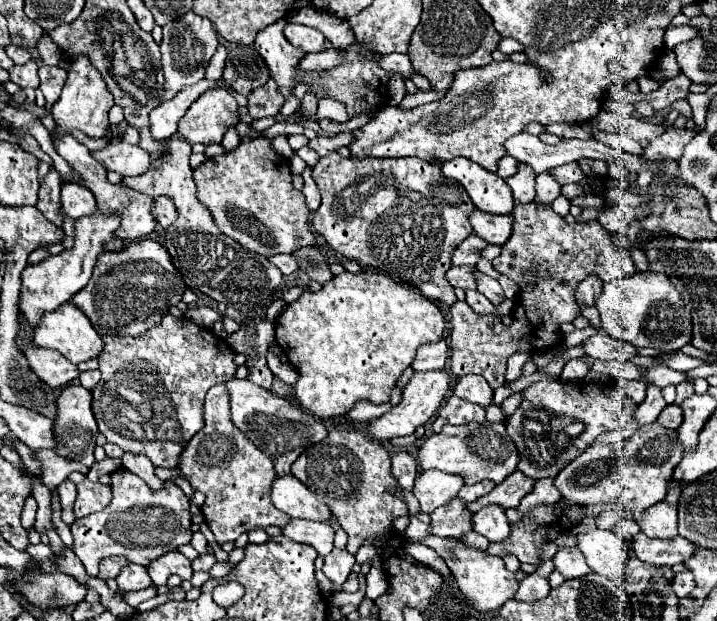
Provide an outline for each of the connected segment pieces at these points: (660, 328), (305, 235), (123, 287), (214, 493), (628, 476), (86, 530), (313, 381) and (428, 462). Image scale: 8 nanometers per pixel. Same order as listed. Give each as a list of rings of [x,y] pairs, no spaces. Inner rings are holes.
[[[637,272],[633,278],[619,278],[603,284],[601,294],[595,298],[595,308],[601,314],[601,328],[621,342],[631,342],[639,348],[661,348],[665,352],[679,350],[691,340],[691,312],[683,306],[679,292],[671,280],[661,272]]]
[[[261,136],[247,144],[239,144],[231,152],[207,158],[193,170],[197,196],[211,210],[219,230],[243,248],[263,256],[293,252],[315,244],[305,196],[301,190],[293,188],[287,162],[287,158],[273,150],[271,140]]]
[[[155,238],[133,240],[119,252],[105,252],[95,264],[95,272],[87,288],[79,290],[71,302],[85,312],[93,328],[103,334],[129,334],[141,336],[149,332],[169,312],[171,306],[181,302],[187,284],[173,266],[173,260],[163,244]]]
[[[215,384],[205,396],[205,426],[187,442],[179,456],[179,470],[193,490],[207,496],[201,512],[215,534],[217,544],[235,542],[243,532],[267,526],[283,528],[291,518],[271,504],[271,482],[275,480],[273,460],[257,450],[231,422],[229,396],[223,384]]]
[[[655,422],[647,424],[647,428],[639,428],[631,438],[613,444],[591,444],[579,458],[559,472],[555,486],[561,492],[561,498],[569,504],[619,504],[631,510],[633,518],[639,520],[649,506],[665,498],[667,482],[681,458],[683,444],[679,444],[677,430],[663,428]]]
[[[119,468],[111,474],[110,486],[113,500],[105,510],[71,524],[73,552],[83,562],[89,576],[97,576],[97,564],[107,556],[125,556],[129,562],[149,566],[155,558],[177,550],[181,544],[189,544],[193,534],[189,498],[179,486],[167,480],[165,488],[155,492],[127,468]]]
[[[375,270],[333,276],[321,292],[303,294],[275,318],[275,342],[299,374],[293,398],[317,418],[343,416],[359,400],[389,402],[391,388],[415,360],[417,348],[439,342],[443,330],[445,318],[435,302]]]
[[[469,422],[463,426],[443,426],[443,432],[433,432],[419,448],[419,466],[421,470],[441,470],[447,474],[459,474],[465,478],[465,484],[477,484],[479,480],[493,480],[495,484],[503,482],[519,462],[519,454],[515,444],[505,434],[505,424],[479,424]],[[493,430],[493,444],[491,444]]]

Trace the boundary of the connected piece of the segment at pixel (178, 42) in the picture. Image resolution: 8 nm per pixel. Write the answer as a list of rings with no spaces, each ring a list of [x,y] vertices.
[[[193,12],[183,14],[179,20],[173,20],[171,24],[163,26],[163,40],[161,40],[161,62],[163,62],[163,74],[165,74],[165,96],[163,100],[173,98],[181,88],[199,82],[205,76],[205,68],[215,54],[219,44],[215,26]]]

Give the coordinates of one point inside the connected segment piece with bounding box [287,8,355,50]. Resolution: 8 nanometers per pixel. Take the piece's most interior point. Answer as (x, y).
(337, 31)

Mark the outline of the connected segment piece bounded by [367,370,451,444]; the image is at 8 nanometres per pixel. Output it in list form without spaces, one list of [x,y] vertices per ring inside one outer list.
[[[435,370],[435,372],[415,372],[415,376],[411,378],[411,382],[403,388],[403,398],[397,406],[393,406],[387,414],[373,418],[367,422],[367,432],[371,438],[379,440],[379,442],[389,442],[395,436],[409,436],[415,432],[417,426],[425,424],[433,412],[441,406],[443,396],[447,394],[447,390],[451,388],[451,378],[447,372],[443,370]]]

